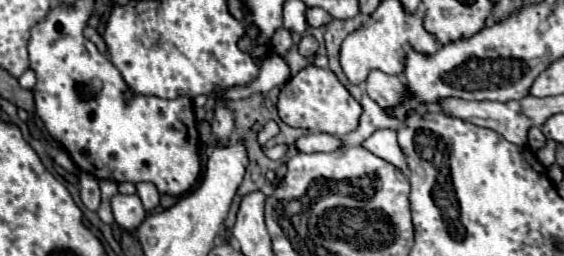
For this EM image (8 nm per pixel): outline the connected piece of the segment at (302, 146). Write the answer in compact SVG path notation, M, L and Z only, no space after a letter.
M308 133L308 135L298 137L294 147L300 153L332 153L344 147L344 143L340 137L334 137L328 133Z

